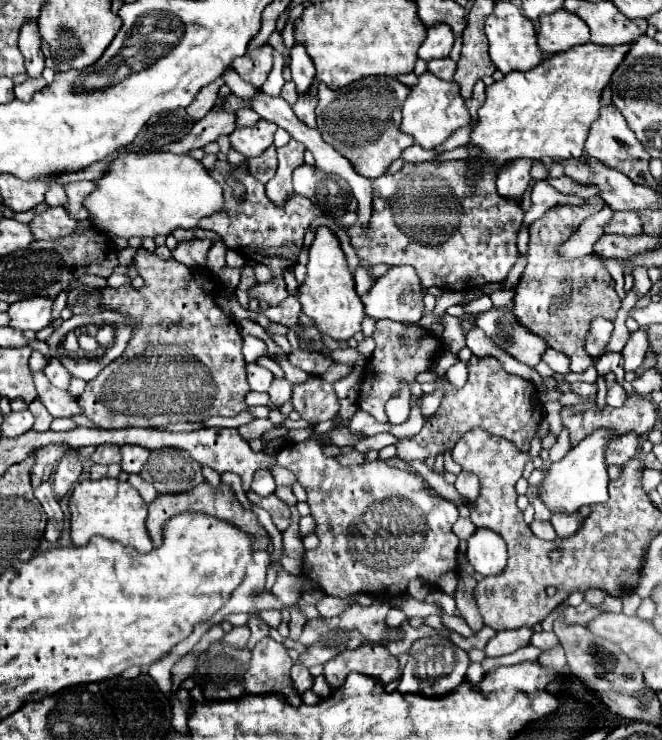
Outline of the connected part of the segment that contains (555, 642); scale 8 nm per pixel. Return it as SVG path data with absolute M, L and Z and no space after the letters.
M541 630L541 632L535 632L535 634L533 634L531 646L537 646L537 648L541 648L543 652L547 652L547 650L559 646L559 638L557 638L553 632L543 632L543 630Z

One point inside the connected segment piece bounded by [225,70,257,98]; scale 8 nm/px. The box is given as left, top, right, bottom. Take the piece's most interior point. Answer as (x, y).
(238, 86)

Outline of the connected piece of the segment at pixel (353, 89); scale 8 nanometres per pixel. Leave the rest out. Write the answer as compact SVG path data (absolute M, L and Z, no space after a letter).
M369 76L339 90L327 88L327 84L321 82L319 104L315 110L317 128L323 140L343 154L361 176L379 178L385 174L391 162L399 158L401 150L413 144L411 136L399 130L401 106L409 90L409 86L389 76Z

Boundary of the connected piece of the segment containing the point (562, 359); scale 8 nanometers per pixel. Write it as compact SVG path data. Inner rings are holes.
M551 348L547 350L547 352L551 352L551 354L555 354L555 358L553 356L549 356L547 354L547 364L553 368L553 372L557 374L565 375L570 372L570 359L561 352L553 352ZM555 360L555 362L553 362Z

